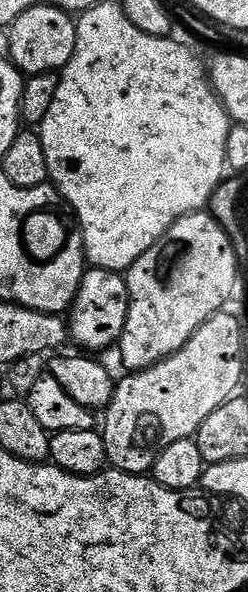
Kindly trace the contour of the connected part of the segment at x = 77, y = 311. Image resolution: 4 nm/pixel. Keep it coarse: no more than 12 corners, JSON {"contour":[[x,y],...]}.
{"contour":[[84,270],[69,312],[70,342],[114,348],[129,289],[120,272]]}

